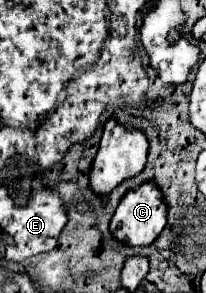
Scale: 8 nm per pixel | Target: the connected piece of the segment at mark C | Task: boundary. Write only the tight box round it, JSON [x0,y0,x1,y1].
[110,181,168,247]

